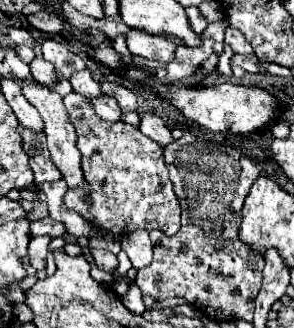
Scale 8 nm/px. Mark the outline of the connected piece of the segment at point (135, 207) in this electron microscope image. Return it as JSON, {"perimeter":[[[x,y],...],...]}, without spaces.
{"perimeter":[[[69,93],[63,101],[77,131],[81,169],[89,185],[89,197],[83,189],[69,189],[63,197],[65,207],[113,235],[129,235],[137,229],[159,229],[169,237],[175,235],[181,227],[181,211],[163,161],[163,147],[129,123],[105,123],[97,117],[93,105],[77,93]]]}

